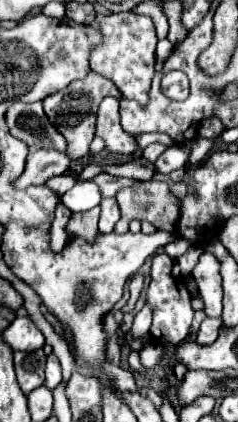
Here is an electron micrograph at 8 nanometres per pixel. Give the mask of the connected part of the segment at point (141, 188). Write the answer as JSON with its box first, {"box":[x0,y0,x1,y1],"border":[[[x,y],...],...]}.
{"box":[115,181,179,233],"border":[[[135,181],[131,187],[125,187],[119,191],[119,209],[121,209],[121,219],[115,225],[115,233],[127,233],[129,231],[129,223],[133,219],[137,221],[151,221],[151,225],[155,225],[157,229],[165,229],[171,231],[175,229],[173,225],[179,219],[179,199],[173,197],[173,193],[169,191],[169,185],[163,181]]]}

